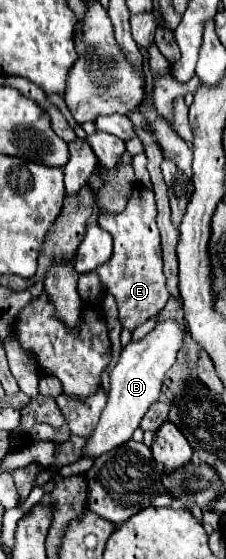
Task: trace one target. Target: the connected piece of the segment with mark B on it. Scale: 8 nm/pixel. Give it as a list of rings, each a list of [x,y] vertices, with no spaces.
[[[163,321],[141,341],[131,341],[127,347],[123,347],[121,357],[119,357],[115,369],[111,371],[111,387],[107,393],[107,407],[101,413],[97,429],[93,431],[93,435],[87,441],[85,455],[99,457],[131,439],[131,435],[139,427],[143,415],[159,397],[165,371],[169,371],[169,367],[175,363],[177,351],[183,343],[183,335],[185,335],[185,325],[181,325],[177,321]]]

